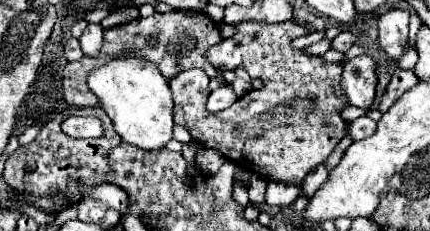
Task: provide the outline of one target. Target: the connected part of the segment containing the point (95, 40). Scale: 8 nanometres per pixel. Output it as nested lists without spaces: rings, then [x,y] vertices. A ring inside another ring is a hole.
[[[97,23],[87,25],[83,35],[79,37],[79,43],[81,43],[81,49],[83,49],[85,55],[95,57],[95,53],[99,53],[99,45],[103,43],[103,29],[101,29],[101,25],[97,25]]]

